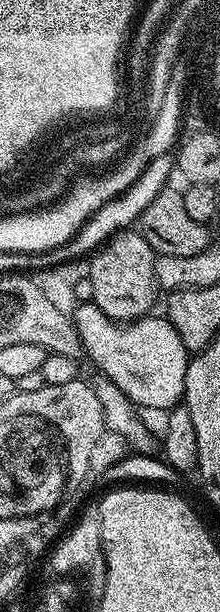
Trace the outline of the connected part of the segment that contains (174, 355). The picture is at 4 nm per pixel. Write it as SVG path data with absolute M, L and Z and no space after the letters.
M92 301L80 302L71 313L82 350L93 361L95 369L115 383L134 406L169 411L184 398L191 355L168 318L155 316L148 315L121 324L106 317Z

